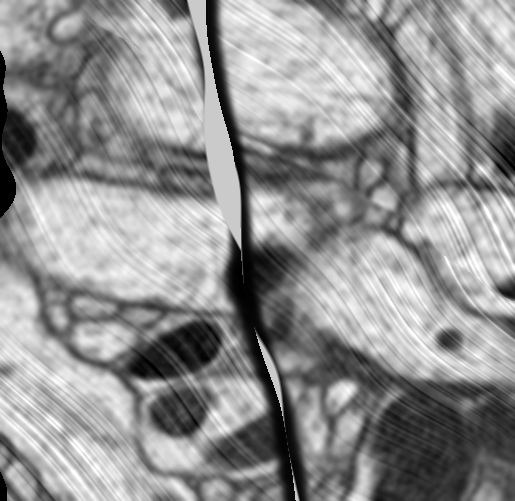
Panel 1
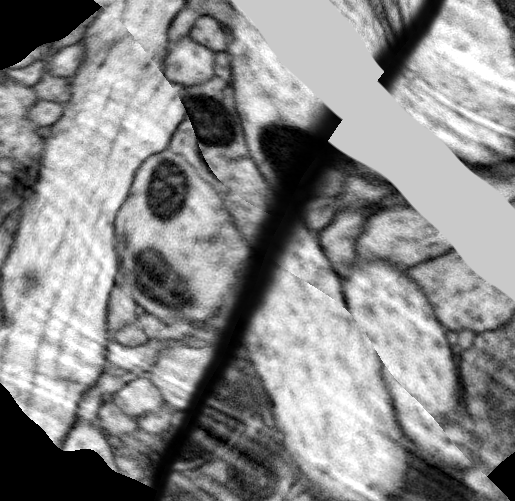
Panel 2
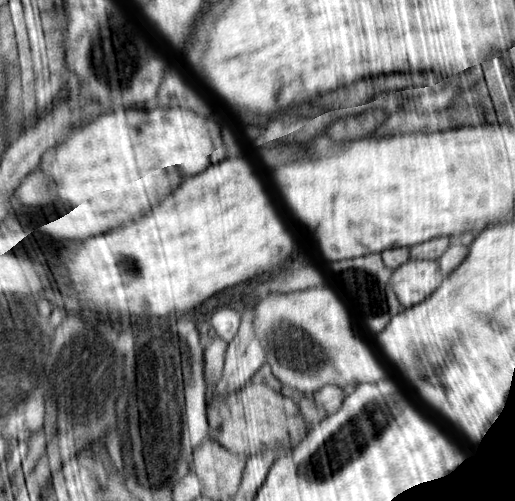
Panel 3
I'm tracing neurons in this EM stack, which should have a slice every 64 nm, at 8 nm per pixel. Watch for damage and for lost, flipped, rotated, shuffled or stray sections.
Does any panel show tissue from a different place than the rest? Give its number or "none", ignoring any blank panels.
none

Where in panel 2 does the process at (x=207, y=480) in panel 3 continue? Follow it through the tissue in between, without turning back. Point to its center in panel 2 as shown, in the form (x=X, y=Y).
(x=143, y=395)

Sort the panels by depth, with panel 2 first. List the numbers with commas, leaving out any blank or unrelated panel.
2, 1, 3

